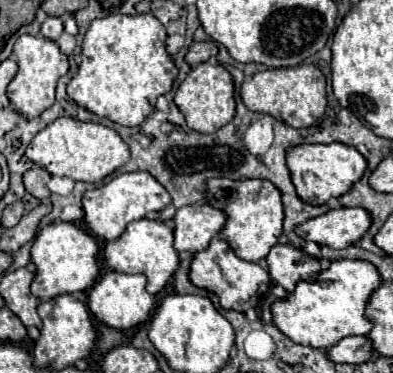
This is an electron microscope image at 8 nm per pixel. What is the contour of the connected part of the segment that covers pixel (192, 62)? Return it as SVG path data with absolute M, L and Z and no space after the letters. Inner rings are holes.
M193 42L185 54L185 62L189 66L197 66L201 62L207 62L217 54L217 46L213 42Z

